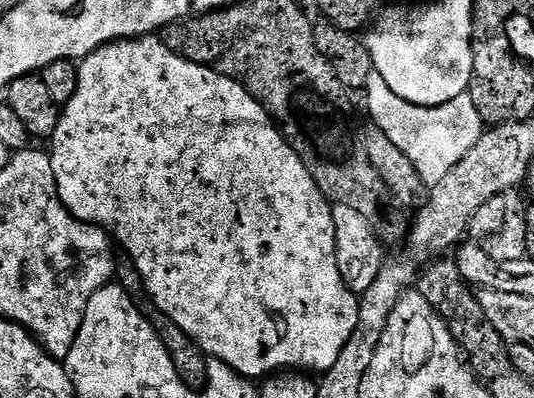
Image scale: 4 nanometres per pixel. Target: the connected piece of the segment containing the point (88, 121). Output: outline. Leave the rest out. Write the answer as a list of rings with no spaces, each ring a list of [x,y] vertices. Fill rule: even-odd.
[[[145,36],[142,38],[125,38],[119,42],[108,42],[105,46],[99,46],[92,54],[87,54],[78,62],[79,70],[77,72],[77,91],[70,101],[62,106],[62,113],[58,120],[58,128],[52,133],[50,139],[50,157],[52,159],[52,167],[54,168],[54,180],[56,181],[56,191],[60,197],[60,204],[68,213],[74,215],[80,222],[87,222],[90,226],[99,226],[105,234],[111,236],[124,249],[123,253],[132,259],[132,263],[136,266],[136,271],[142,276],[144,281],[144,289],[147,290],[149,299],[160,309],[161,312],[168,317],[171,322],[178,324],[178,328],[182,328],[182,332],[186,332],[186,336],[190,336],[204,351],[209,359],[216,359],[225,362],[231,369],[236,370],[237,375],[244,380],[252,380],[248,378],[267,379],[269,376],[275,375],[277,372],[323,372],[334,368],[334,360],[338,360],[338,356],[342,352],[342,348],[346,348],[346,340],[350,340],[350,336],[354,332],[355,324],[358,322],[360,299],[348,289],[348,285],[342,280],[342,276],[338,272],[338,260],[336,259],[336,237],[334,236],[334,220],[332,219],[332,206],[324,193],[318,188],[318,184],[314,184],[312,173],[306,168],[306,164],[302,164],[302,160],[294,152],[294,148],[290,148],[288,139],[280,132],[280,127],[273,122],[272,117],[267,114],[262,104],[258,104],[258,100],[254,100],[254,96],[250,96],[250,92],[246,92],[246,88],[241,82],[234,82],[230,78],[222,78],[214,76],[213,71],[206,66],[199,66],[190,60],[186,60],[182,56],[178,56],[169,48],[159,37]]]

